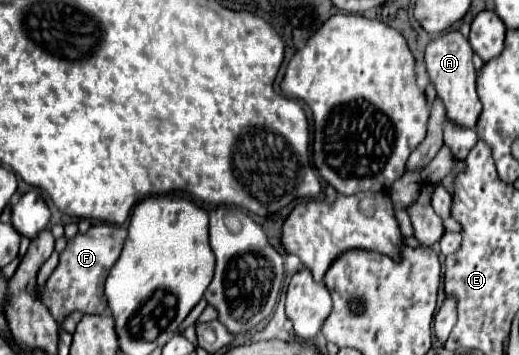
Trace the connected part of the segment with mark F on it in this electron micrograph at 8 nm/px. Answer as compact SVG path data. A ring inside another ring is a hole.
M94 224L86 234L76 234L76 238L68 242L64 252L60 254L60 264L46 282L46 288L38 292L40 300L48 306L58 322L62 322L64 316L74 310L80 310L84 314L100 314L108 308L104 282L122 252L126 236L128 232L122 226Z

